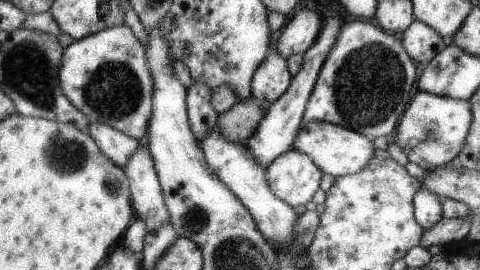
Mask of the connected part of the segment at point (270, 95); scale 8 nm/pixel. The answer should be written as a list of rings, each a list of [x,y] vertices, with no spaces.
[[[279,53],[267,54],[250,79],[250,95],[256,103],[265,99],[271,103],[287,89],[291,77]]]

